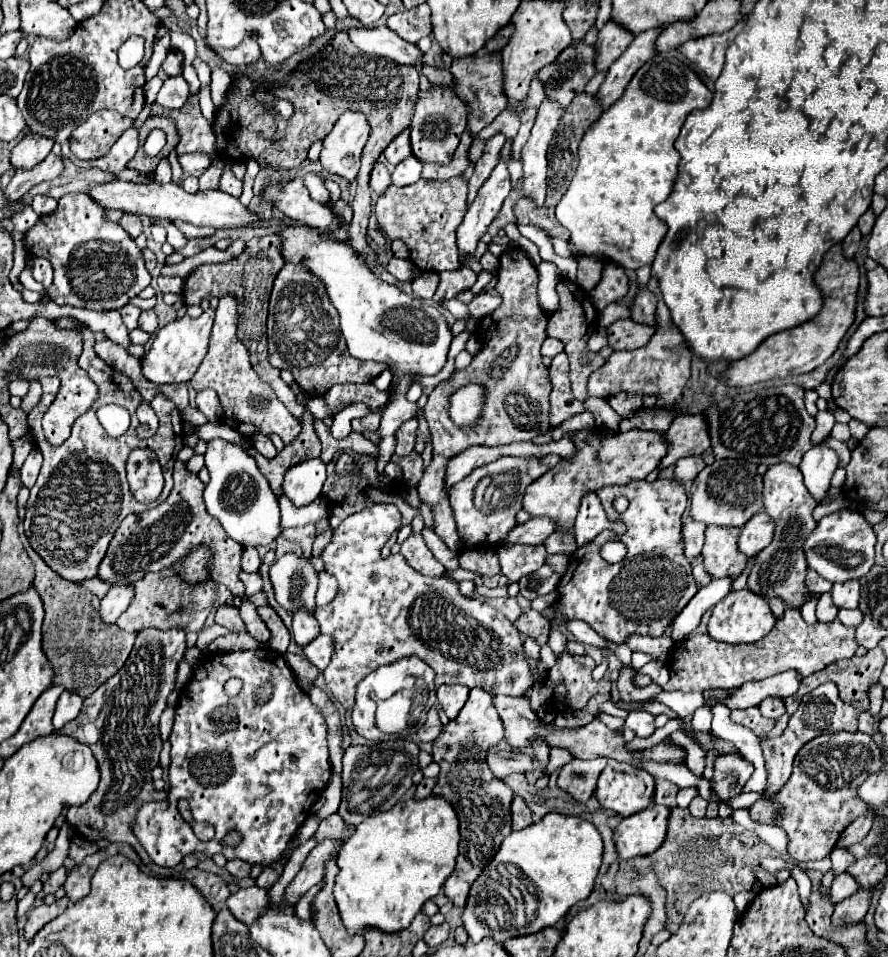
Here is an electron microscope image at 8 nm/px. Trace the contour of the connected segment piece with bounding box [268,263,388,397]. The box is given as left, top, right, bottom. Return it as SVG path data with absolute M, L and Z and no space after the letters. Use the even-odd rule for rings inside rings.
M286 263L274 281L268 315L268 345L272 367L288 369L310 397L324 395L336 383L372 383L388 369L385 363L350 357L338 329L336 309L330 305L322 283L316 277L310 277L302 265Z

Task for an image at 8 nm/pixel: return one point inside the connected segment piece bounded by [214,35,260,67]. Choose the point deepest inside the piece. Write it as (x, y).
(247, 53)

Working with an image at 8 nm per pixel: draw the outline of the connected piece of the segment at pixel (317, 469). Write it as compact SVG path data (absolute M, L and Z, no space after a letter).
M310 459L296 469L288 469L284 477L284 495L296 505L304 507L316 501L326 481L326 463L322 459Z

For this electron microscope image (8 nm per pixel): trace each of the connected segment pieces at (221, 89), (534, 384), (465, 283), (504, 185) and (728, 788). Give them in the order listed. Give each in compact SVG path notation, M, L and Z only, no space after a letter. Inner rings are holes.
M221 68L212 70L211 73L211 97L218 110L224 103L226 92L232 82L232 78L228 72Z
M506 251L500 257L496 289L502 297L502 305L494 313L484 317L480 323L478 329L478 335L482 337L480 353L474 355L472 363L466 369L454 373L454 377L448 383L436 385L424 407L424 417L432 435L432 463L426 467L422 479L418 481L418 493L422 503L426 503L432 511L436 535L446 543L450 551L458 549L460 535L456 529L452 507L448 503L448 493L444 489L448 461L472 445L490 447L490 445L506 445L512 441L530 441L536 435L552 431L546 429L546 417L550 407L548 403L550 379L548 379L548 369L540 361L540 347L548 337L546 335L548 315L542 311L538 303L536 267L532 265L526 253L524 255L518 253L522 251L516 251L516 255ZM468 383L478 383L486 389L484 407L476 423L472 423L470 427L456 427L444 405L450 403L450 395L456 389Z
M460 267L458 271L440 273L440 285L434 293L434 303L442 305L444 299L454 299L458 293L468 291L476 283L476 273L470 267Z
M512 143L504 145L500 163L496 165L496 169L490 175L490 179L486 181L486 185L482 185L482 191L478 191L478 197L474 199L472 207L468 209L468 213L464 215L464 221L460 223L460 227L456 231L460 261L468 261L474 257L478 241L488 231L488 225L498 215L504 199L508 197L508 193L512 189L510 175L506 169L506 161L510 159L510 145Z
M718 755L714 759L714 775L710 777L712 791L720 801L730 801L742 793L752 771L754 765L742 755Z

